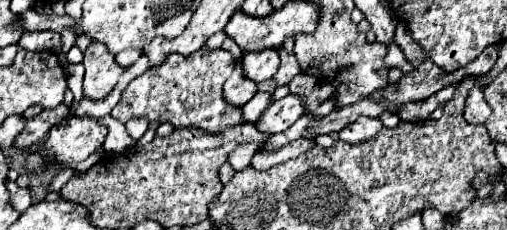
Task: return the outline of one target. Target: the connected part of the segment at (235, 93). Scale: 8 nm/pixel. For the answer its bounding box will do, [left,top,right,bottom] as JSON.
[224,57,258,107]

